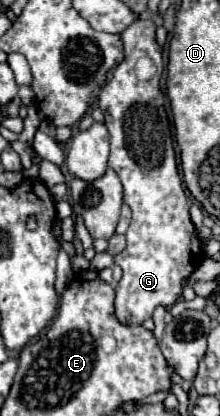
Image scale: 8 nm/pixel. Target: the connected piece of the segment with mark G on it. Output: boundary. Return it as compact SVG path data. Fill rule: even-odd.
M137 19L129 29L121 33L125 43L125 63L119 63L113 71L113 77L103 85L99 93L99 107L105 113L105 127L109 129L111 155L109 167L115 169L123 183L123 201L131 209L131 223L127 229L127 247L115 255L115 265L123 269L123 277L115 289L115 313L125 325L141 325L145 319L153 315L153 311L163 305L171 307L177 303L181 295L181 283L187 279L203 261L203 245L197 235L197 229L189 215L189 199L183 193L183 181L177 171L177 159L171 139L171 125L165 113L165 99L159 87L159 79L163 73L163 55L161 47L155 39L155 23L151 19ZM141 57L149 57L155 65L155 73L151 79L137 77L137 61Z

